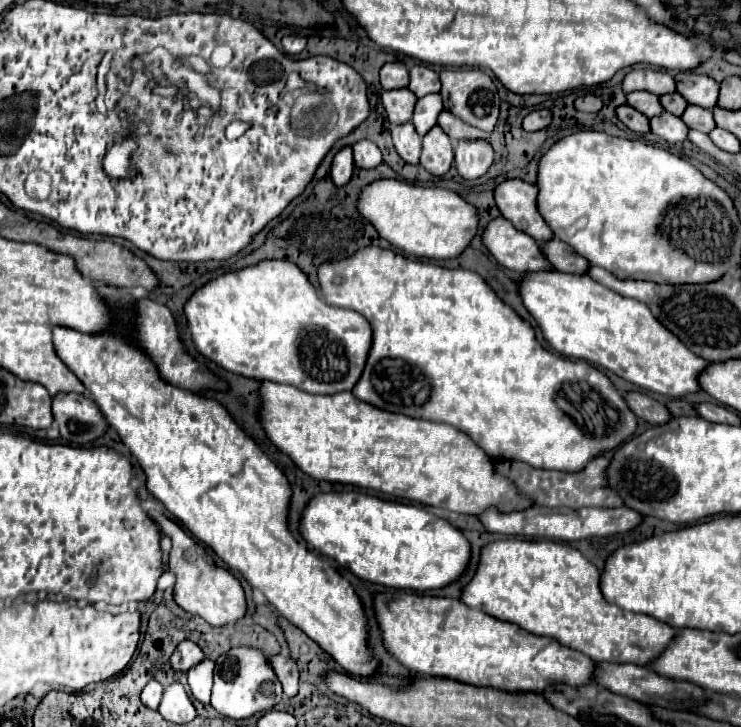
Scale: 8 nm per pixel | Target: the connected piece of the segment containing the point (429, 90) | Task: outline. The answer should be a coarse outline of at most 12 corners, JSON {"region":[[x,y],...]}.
{"region":[[417,64],[409,90],[421,98],[441,90],[439,74]]}

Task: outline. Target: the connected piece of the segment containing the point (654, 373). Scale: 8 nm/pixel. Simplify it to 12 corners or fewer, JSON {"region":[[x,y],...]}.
{"region":[[531,272],[525,308],[559,354],[671,398],[711,362],[639,300]]}

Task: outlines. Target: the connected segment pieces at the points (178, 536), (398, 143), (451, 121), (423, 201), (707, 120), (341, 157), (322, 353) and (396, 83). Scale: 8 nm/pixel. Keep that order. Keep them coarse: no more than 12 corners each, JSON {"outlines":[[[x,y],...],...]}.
{"outlines":[[[177,522],[171,536],[175,602],[211,626],[241,620],[243,586]],[[411,122],[391,128],[393,146],[407,164],[419,164],[421,136]],[[443,110],[437,126],[453,140],[485,140],[489,134],[477,130]],[[365,186],[357,208],[415,258],[457,258],[477,208],[445,188]],[[689,104],[683,122],[701,132],[715,128],[713,112]],[[343,148],[331,166],[335,186],[345,186],[353,174],[351,148]],[[287,260],[189,298],[197,350],[247,378],[351,390],[373,328]],[[405,64],[381,68],[383,90],[407,88],[409,72]]]}

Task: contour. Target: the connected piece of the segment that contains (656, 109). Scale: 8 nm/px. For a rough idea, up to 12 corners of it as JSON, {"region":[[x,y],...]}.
{"region":[[651,92],[627,94],[627,104],[655,118],[663,112],[659,98]]}

